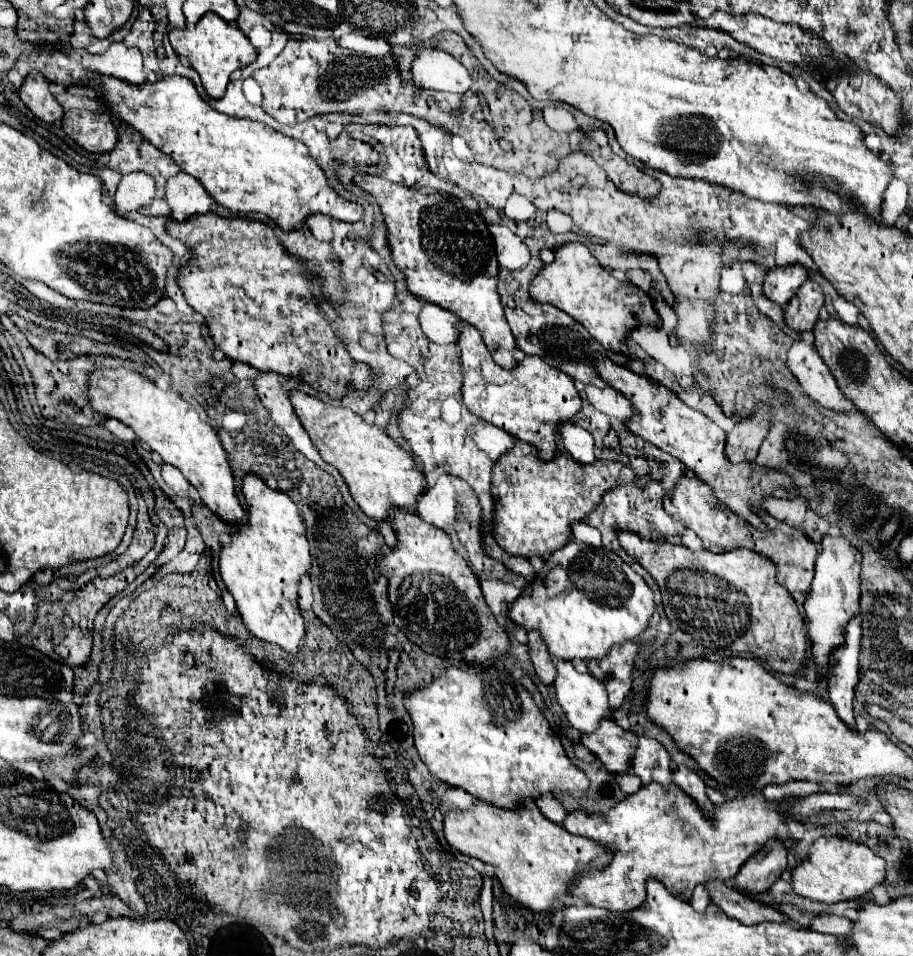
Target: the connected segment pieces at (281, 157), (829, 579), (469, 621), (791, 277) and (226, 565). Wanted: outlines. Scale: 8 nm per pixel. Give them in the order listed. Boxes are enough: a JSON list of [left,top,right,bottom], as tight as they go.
[[99,76,363,232],[803,536,861,676],[377,512,511,664],[763,264,807,306],[219,474,313,656]]

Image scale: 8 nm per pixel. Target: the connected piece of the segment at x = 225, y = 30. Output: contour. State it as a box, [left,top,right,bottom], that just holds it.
[169,12,257,98]

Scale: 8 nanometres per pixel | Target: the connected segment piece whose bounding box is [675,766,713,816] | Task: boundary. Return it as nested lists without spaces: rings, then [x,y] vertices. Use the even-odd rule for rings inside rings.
[[[681,766],[681,776],[675,780],[675,784],[679,784],[689,796],[695,796],[695,802],[699,806],[703,806],[703,812],[707,812],[707,816],[711,816],[713,804],[711,804],[711,800],[705,794],[703,778],[695,770],[691,770],[687,766]]]

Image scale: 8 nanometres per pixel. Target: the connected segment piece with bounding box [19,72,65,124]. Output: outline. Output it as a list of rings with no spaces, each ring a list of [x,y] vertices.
[[[31,72],[25,78],[23,86],[19,88],[19,98],[37,118],[41,118],[47,124],[59,122],[65,114],[61,104],[55,100],[55,96],[49,90],[49,80],[39,72]]]

